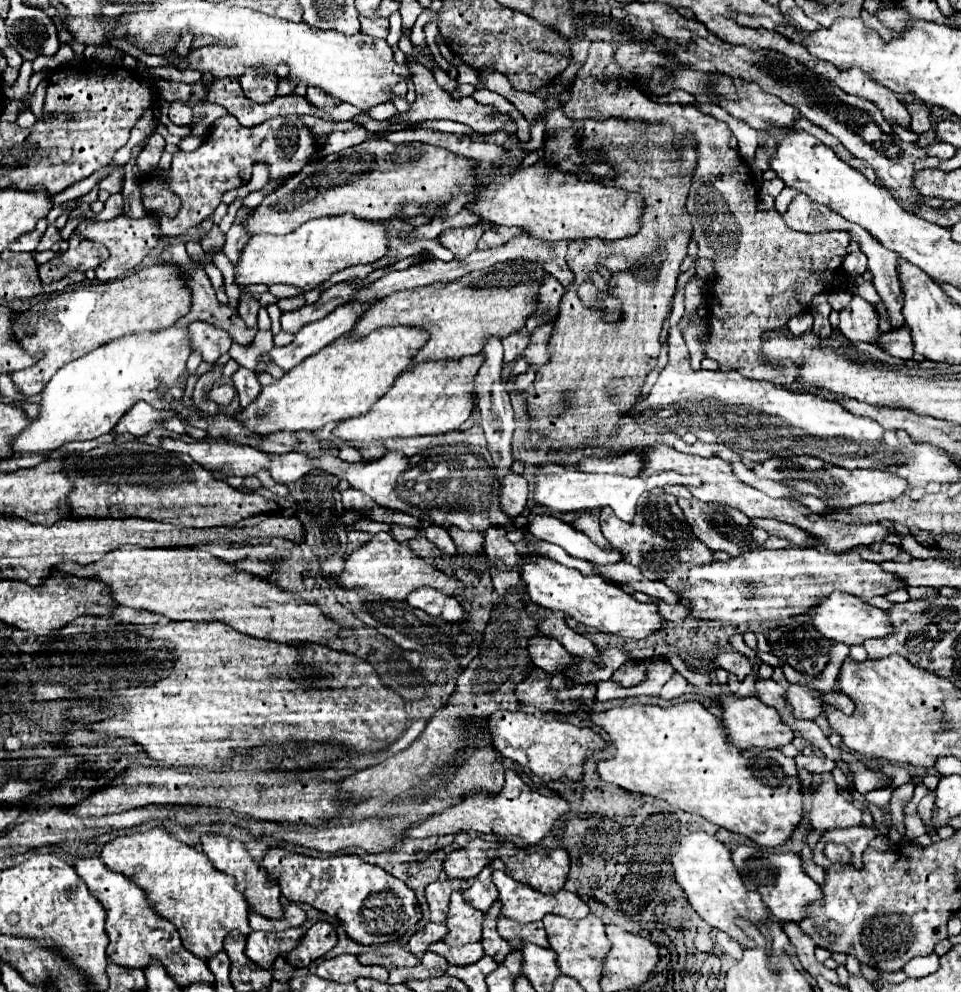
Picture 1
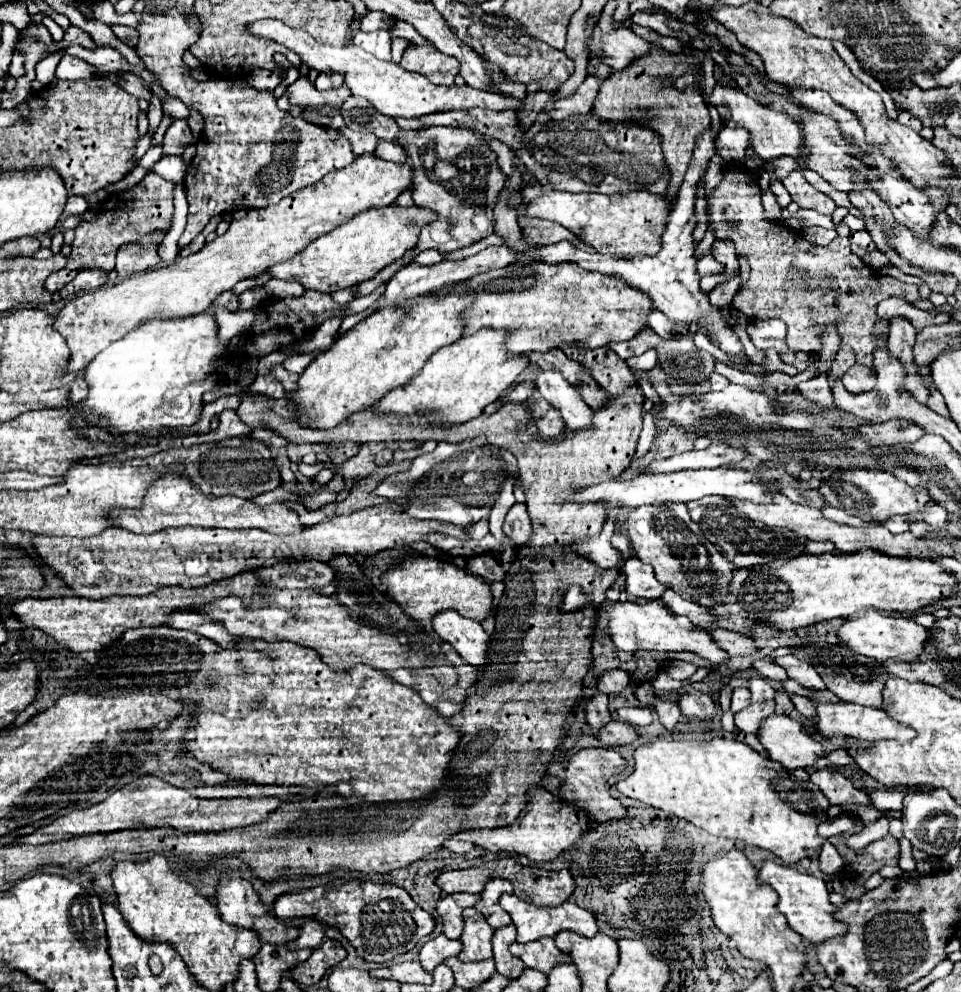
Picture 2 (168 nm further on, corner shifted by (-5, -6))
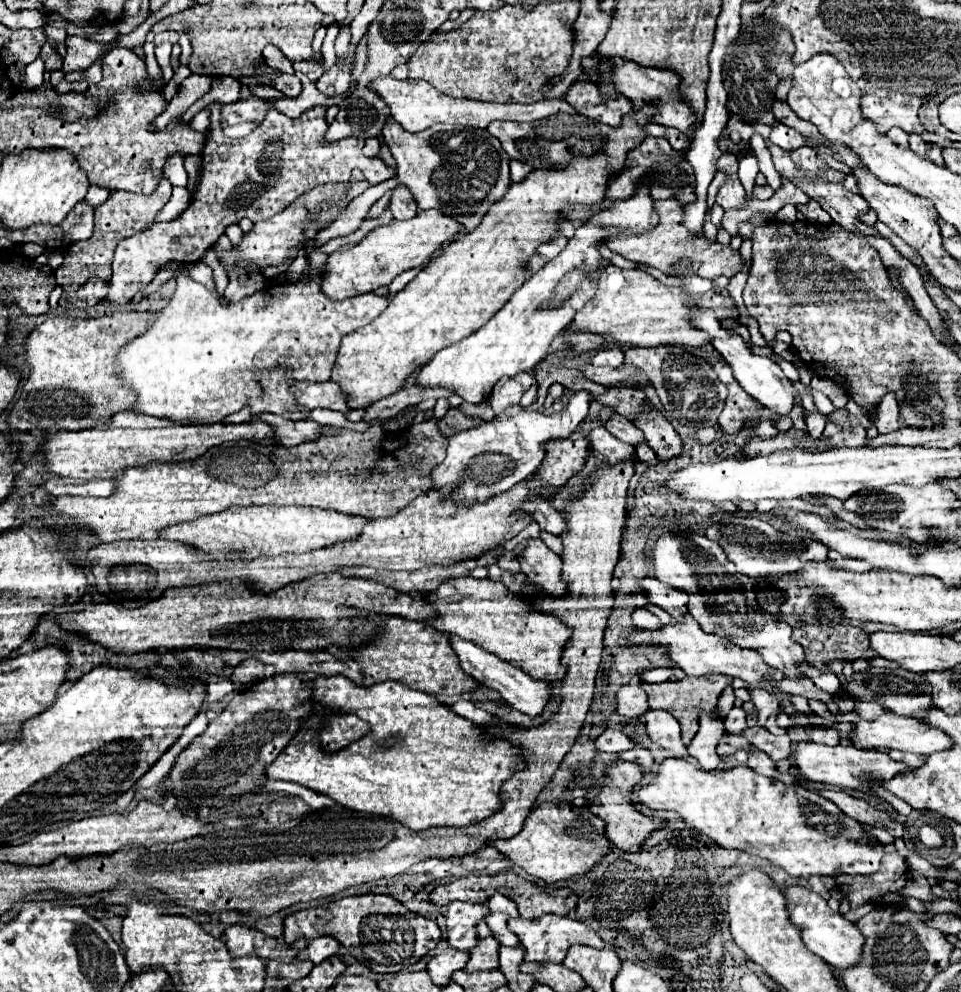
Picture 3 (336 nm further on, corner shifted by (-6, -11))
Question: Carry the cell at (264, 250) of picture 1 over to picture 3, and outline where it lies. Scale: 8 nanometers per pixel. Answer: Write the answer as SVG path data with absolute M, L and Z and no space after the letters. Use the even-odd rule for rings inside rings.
M437 209L419 211L409 221L393 219L393 225L371 231L357 247L329 255L321 289L329 299L347 299L353 295L375 291L377 287L389 285L403 271L425 265L425 261L429 261L433 253L443 243L451 241L459 231L463 231L463 225Z

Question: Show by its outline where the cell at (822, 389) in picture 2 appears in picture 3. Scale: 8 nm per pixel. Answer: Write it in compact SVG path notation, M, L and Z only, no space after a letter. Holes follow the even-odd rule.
M819 411L809 413L805 423L807 423L807 433L811 433L811 437L821 437L821 433L825 429L825 417Z

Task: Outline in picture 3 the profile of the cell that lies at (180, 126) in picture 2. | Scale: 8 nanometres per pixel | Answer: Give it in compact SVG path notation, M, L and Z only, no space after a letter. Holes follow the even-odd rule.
M173 155L173 159L167 159L167 163L163 167L163 175L173 187L175 185L179 185L179 187L187 185L187 173L183 167L183 159L179 155Z

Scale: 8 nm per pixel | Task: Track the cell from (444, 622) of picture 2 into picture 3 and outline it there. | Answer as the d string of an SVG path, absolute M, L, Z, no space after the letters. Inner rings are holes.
M451 635L451 645L453 645L455 653L459 655L459 661L461 661L461 667L463 667L465 673L469 673L473 679L477 679L479 683L483 683L485 687L497 691L505 703L509 703L517 711L529 715L531 719L537 717L537 715L541 715L543 709L545 709L545 705L547 705L547 701L553 697L549 683L529 679L529 675L525 675L521 669L513 667L511 663L505 663L503 659L499 659L493 653L487 653L479 645L475 645L471 641L465 641L465 639L457 637L457 635Z

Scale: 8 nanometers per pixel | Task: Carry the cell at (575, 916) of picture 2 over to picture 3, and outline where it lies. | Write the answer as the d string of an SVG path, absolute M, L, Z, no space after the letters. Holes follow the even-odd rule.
M541 915L537 919L509 919L509 929L519 937L521 945L525 947L525 961L537 961L537 963L563 963L567 949L571 945L589 945L595 949L603 949L605 943L599 939L599 935L585 923L571 919L571 917L561 917L561 915Z

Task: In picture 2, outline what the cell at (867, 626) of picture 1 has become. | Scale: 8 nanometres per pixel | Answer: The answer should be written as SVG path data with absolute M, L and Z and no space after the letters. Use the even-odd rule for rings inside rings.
M874 608L866 610L862 616L844 620L844 624L838 630L838 640L842 644L846 644L852 652L874 658L878 662L884 662L888 658L896 658L896 660L916 658L916 654L920 654L920 650L924 648L926 638L928 638L928 632L924 626L920 626L908 618L896 618L896 616L880 614Z

